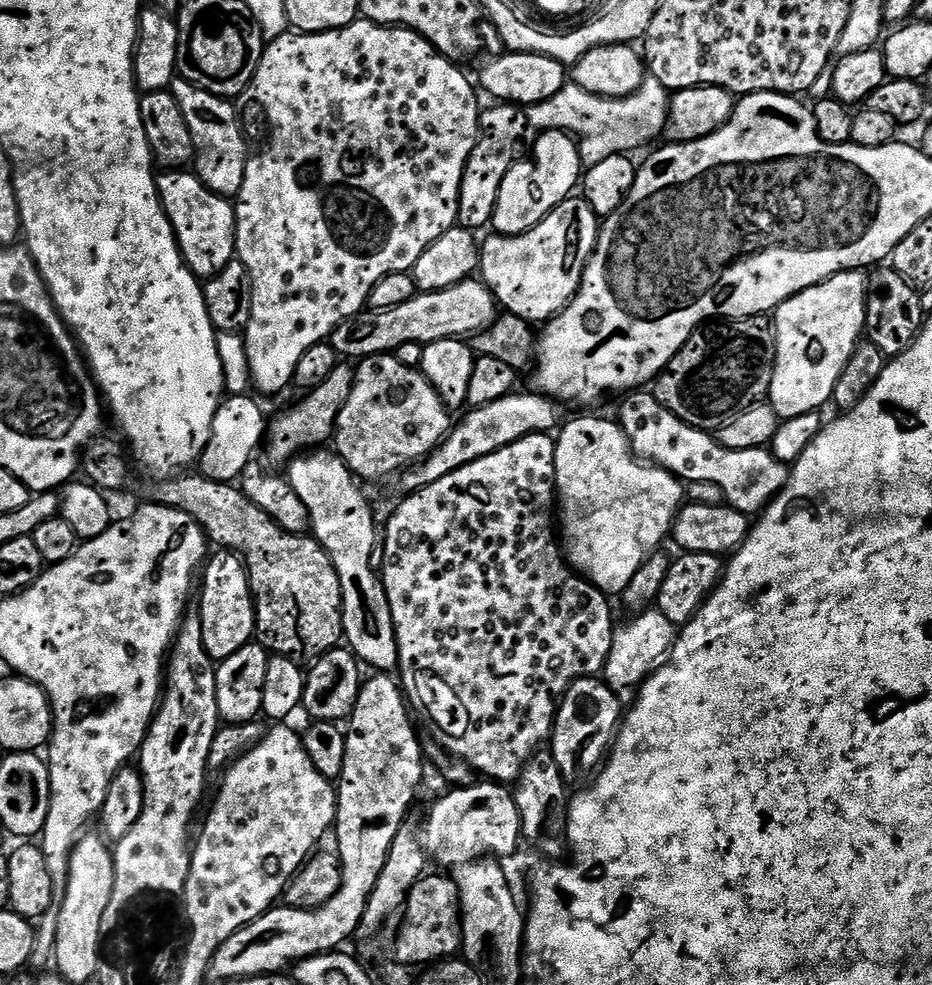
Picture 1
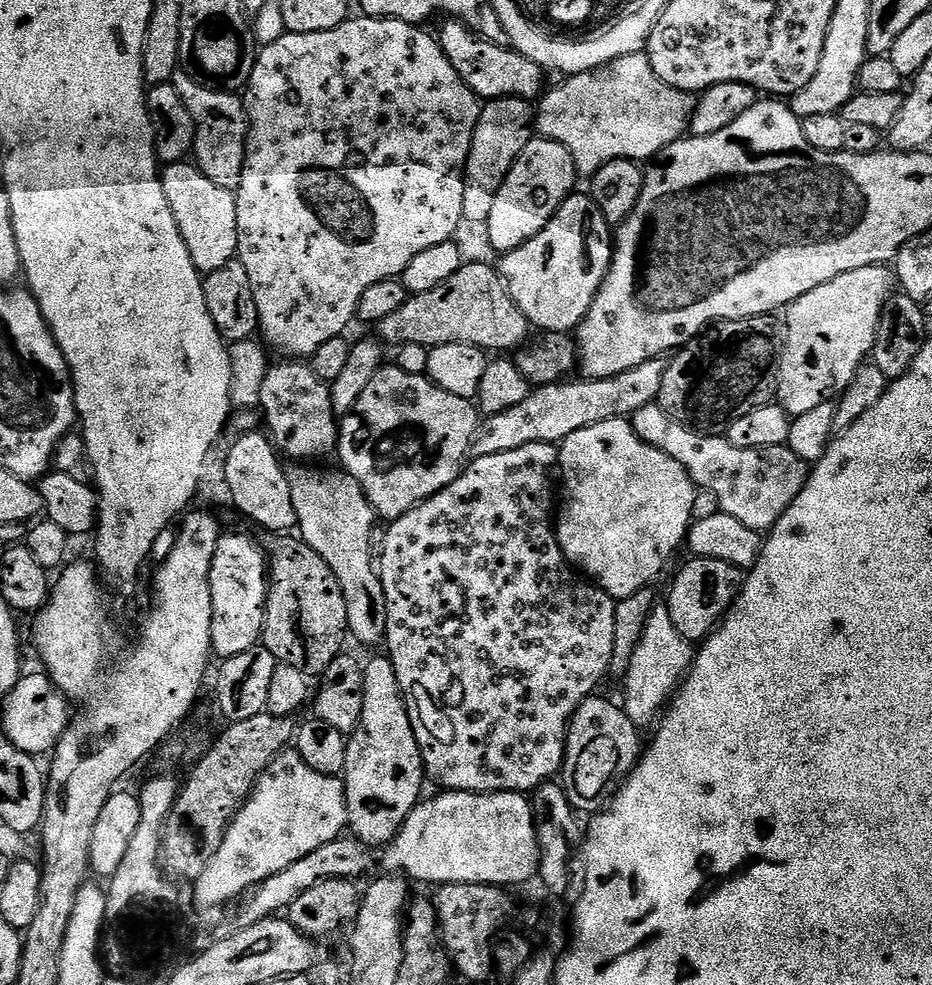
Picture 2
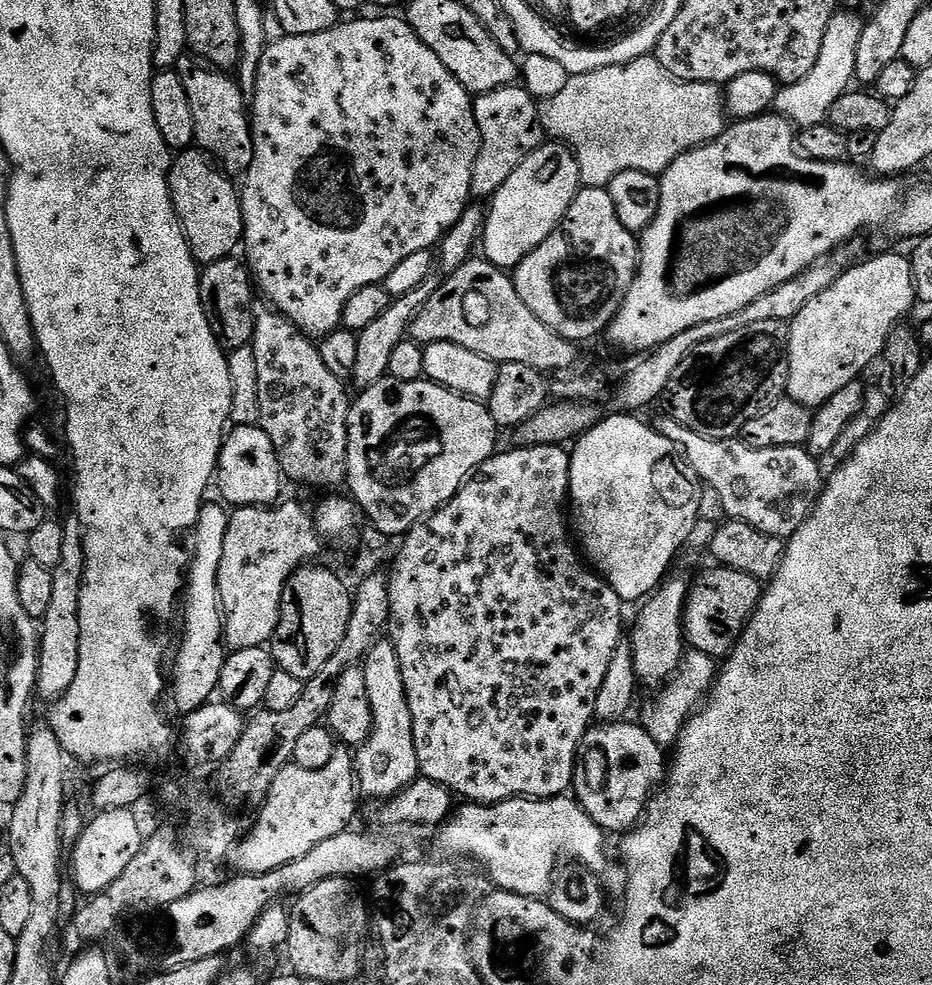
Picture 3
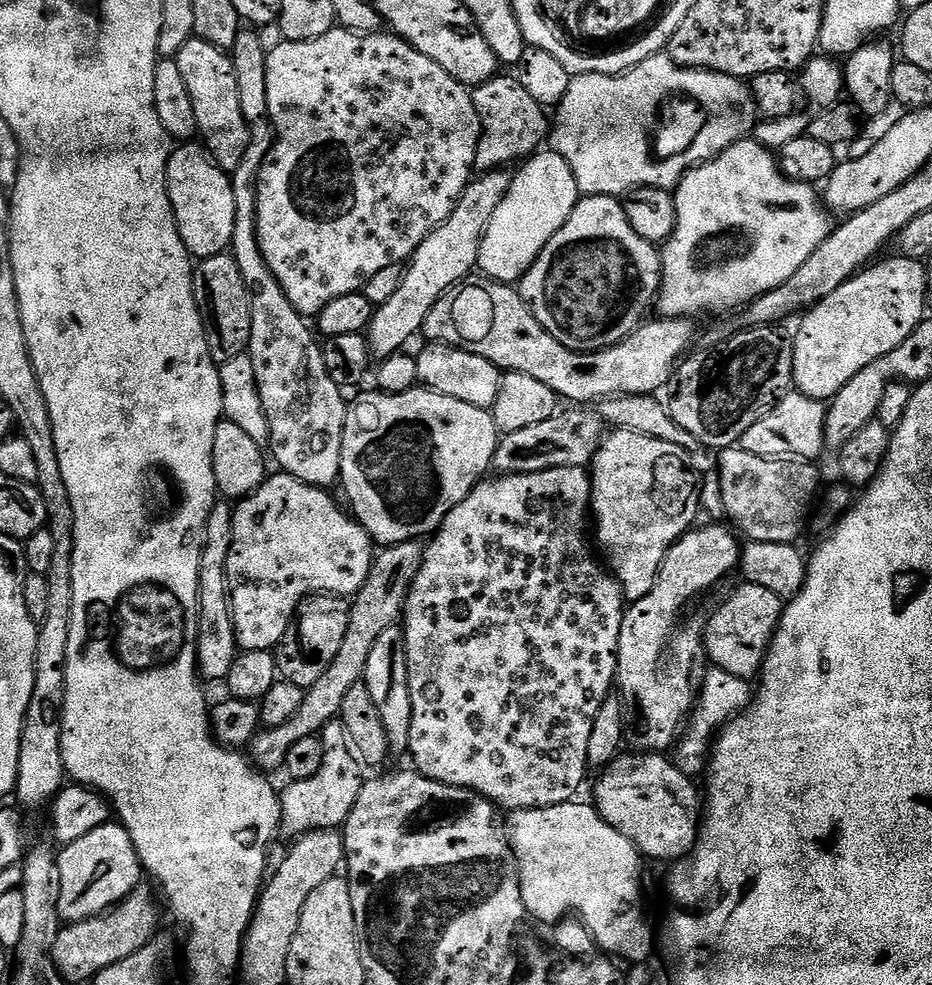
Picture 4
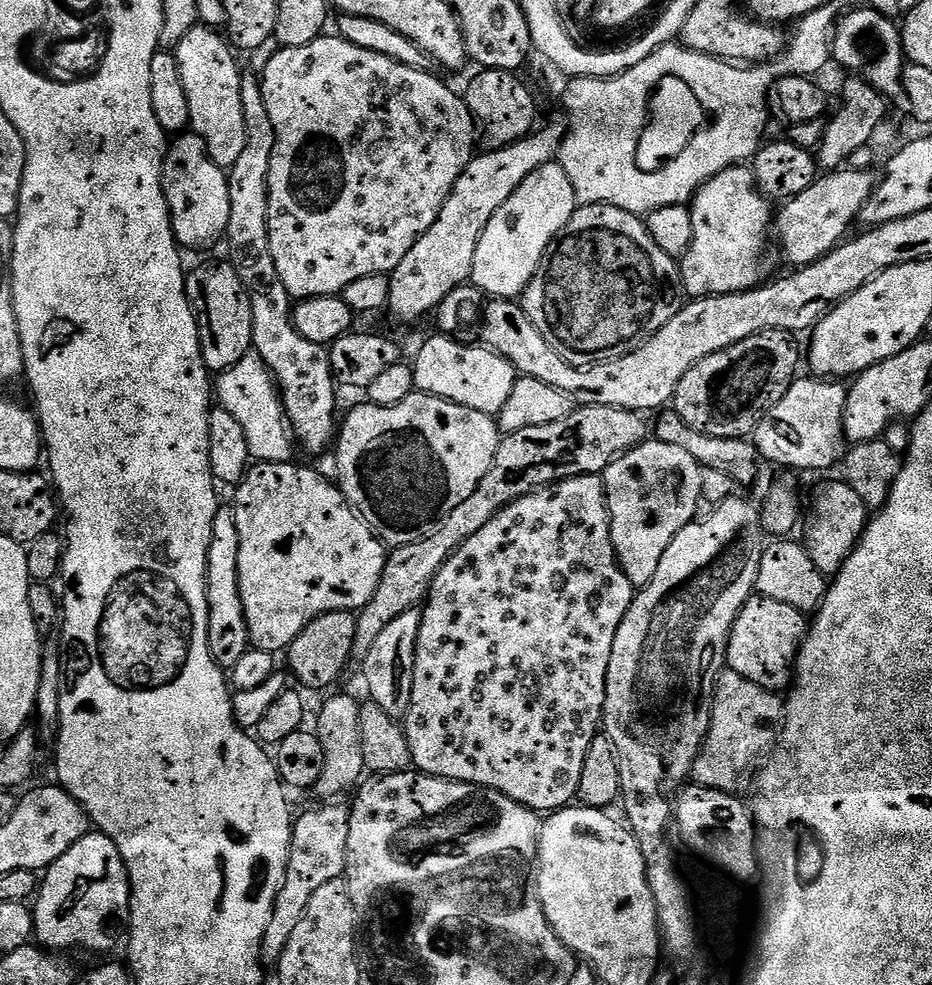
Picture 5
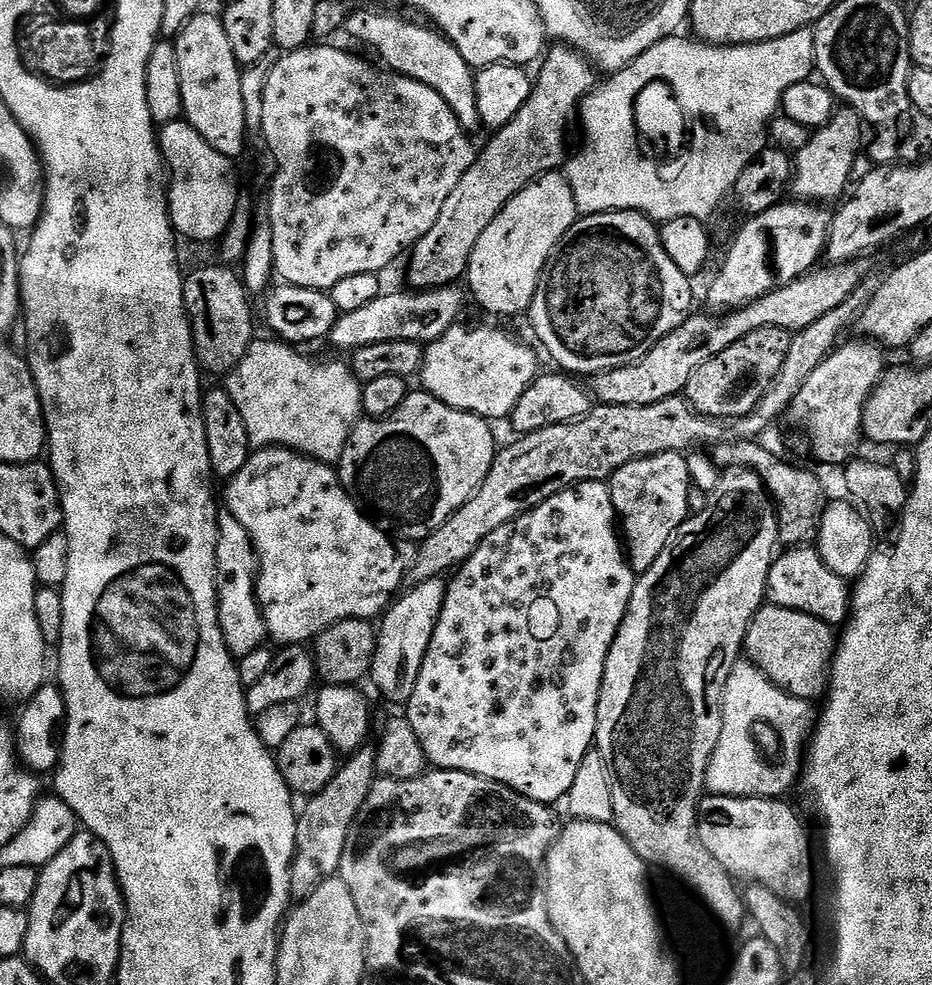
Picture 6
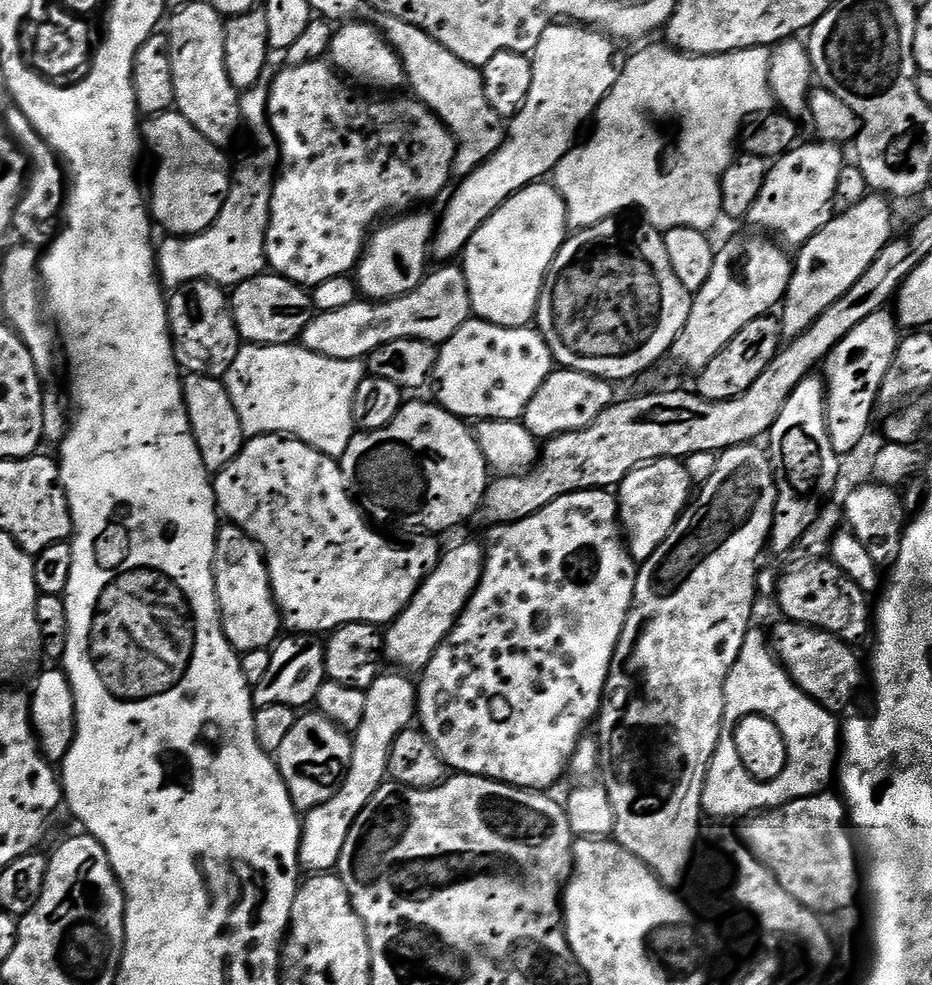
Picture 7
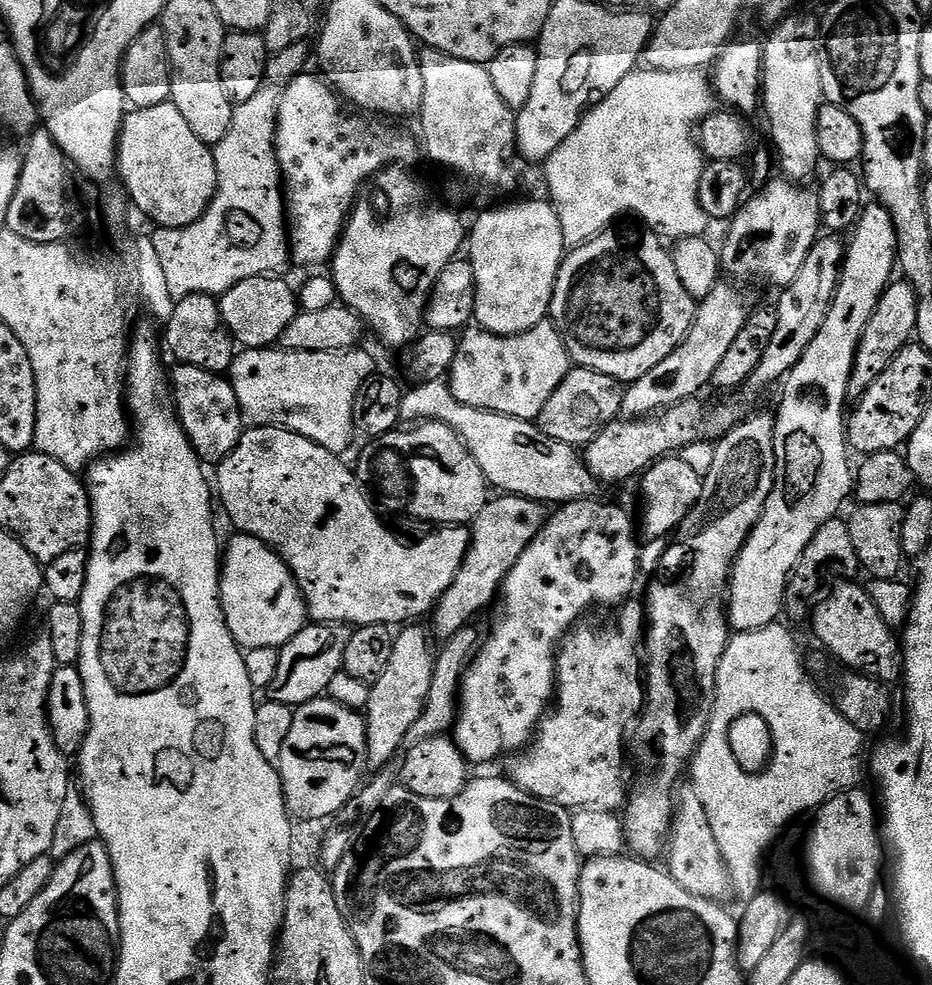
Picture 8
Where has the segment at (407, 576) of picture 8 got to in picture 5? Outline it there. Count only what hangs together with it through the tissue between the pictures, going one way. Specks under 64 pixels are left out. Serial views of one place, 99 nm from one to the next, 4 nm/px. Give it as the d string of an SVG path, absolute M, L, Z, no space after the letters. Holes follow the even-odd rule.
M253 463L235 489L238 526L238 590L251 647L283 653L314 618L326 612L351 612L366 606L378 590L389 549L323 471L286 464Z

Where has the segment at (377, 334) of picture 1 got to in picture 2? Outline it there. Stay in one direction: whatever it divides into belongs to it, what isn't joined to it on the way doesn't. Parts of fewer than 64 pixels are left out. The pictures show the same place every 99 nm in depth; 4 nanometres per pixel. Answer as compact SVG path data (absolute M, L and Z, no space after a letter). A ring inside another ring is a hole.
M465 263L446 282L434 286L434 290L417 292L409 295L408 300L394 314L386 314L378 325L379 339L385 345L401 346L408 343L418 343L425 346L438 344L473 344L492 354L508 354L511 348L516 348L528 336L530 325L524 317L524 312L519 308L512 296L508 293L508 286L504 283L499 271L488 264Z

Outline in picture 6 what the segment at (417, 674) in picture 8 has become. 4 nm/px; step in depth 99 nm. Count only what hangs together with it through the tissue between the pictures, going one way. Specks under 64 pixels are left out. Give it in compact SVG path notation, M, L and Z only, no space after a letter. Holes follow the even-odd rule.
M375 747L359 748L345 760L348 761L345 764L343 761L337 767L334 778L330 778L328 785L322 791L317 792L315 796L307 797L305 804L308 805L304 809L302 807L299 809L296 821L296 856L292 859L292 894L297 901L304 900L323 880L331 880L339 873L342 854L348 841L348 832L352 829L352 823L358 818L358 814L370 794L372 783L378 778Z

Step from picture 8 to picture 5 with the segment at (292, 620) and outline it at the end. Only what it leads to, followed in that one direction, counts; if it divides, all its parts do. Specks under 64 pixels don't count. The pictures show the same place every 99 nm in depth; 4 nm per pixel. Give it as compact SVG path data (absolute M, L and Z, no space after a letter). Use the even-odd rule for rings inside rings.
M222 506L212 523L206 594L208 595L208 637L210 650L220 667L230 670L246 654L250 647L246 614L242 610L242 598L238 590L238 526L236 509Z

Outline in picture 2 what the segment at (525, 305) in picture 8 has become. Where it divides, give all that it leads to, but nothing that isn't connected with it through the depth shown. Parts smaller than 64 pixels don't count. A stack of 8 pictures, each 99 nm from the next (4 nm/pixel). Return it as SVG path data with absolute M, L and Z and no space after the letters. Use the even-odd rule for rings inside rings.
M534 138L526 142L526 150L514 162L506 182L502 182L502 190L498 190L498 198L494 202L494 207L490 210L490 218L486 225L488 240L492 243L492 248L497 254L503 254L522 246L534 234L538 234L550 222L550 218L556 215L557 210L562 206L562 202L573 195L572 188L578 181L576 171L576 160L572 157L572 152L562 142L549 140L547 138Z

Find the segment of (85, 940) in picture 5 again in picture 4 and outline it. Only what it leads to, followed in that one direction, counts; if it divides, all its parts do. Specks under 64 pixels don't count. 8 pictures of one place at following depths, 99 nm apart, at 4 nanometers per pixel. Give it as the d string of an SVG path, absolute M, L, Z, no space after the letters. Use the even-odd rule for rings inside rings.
M119 822L98 826L98 830L90 830L86 838L65 844L59 851L56 861L56 915L61 921L75 922L88 920L91 916L103 916L105 912L121 904L141 883L140 859L134 850L130 834Z

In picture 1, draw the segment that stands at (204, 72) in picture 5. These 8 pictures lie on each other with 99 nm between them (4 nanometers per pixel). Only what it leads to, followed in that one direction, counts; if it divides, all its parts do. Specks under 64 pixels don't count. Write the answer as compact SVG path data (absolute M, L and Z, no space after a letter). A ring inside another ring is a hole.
M173 80L170 91L182 110L182 118L186 118L186 126L190 126L192 141L196 147L196 175L210 191L225 198L239 197L242 182L246 178L250 147L244 141L246 132L242 127L242 116L237 105L231 99L215 96L194 86L189 80Z

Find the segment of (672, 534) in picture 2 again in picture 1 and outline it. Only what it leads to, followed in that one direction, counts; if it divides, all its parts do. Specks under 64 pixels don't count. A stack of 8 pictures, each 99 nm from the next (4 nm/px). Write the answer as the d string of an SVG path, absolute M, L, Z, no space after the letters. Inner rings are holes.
M580 416L577 420L572 420L563 425L559 429L556 441L556 494L558 497L558 532L562 537L562 551L571 567L575 569L579 575L591 580L592 584L599 592L603 592L609 598L619 597L626 590L626 586L630 586L630 578L634 578L634 574L638 574L638 570L642 566L642 562L646 562L646 558L650 558L652 553L661 547L660 544L665 539L669 539L672 523L676 521L676 515L680 513L682 505L685 503L684 497L685 485L679 476L673 472L667 472L666 469L658 464L641 460L639 456L633 452L628 435L624 429L620 427L615 419L603 420L600 416Z

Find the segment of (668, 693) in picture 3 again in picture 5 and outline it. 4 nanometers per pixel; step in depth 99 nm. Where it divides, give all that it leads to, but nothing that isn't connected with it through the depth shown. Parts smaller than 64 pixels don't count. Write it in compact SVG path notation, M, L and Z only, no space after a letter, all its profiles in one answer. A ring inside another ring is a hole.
M725 670L716 679L716 696L712 699L712 721L692 767L691 779L703 788L735 793L740 779L759 756L767 757L778 739L778 725L784 719L781 697L754 686L742 674Z

